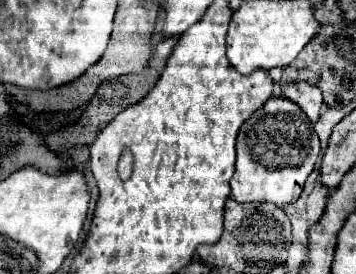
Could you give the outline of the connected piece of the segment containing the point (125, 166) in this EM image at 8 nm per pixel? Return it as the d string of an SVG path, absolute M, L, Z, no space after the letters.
M126 149L118 164L118 174L123 181L126 181L131 178L131 172L133 172L133 155L129 149Z

